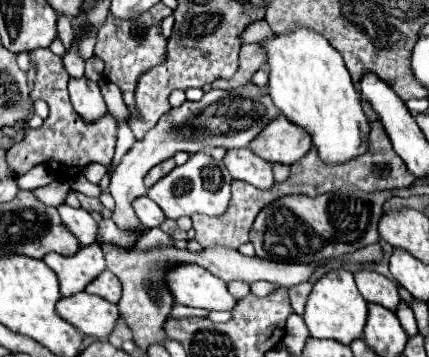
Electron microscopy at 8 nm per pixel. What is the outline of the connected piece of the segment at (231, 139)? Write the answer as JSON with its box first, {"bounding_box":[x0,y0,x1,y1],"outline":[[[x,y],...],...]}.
{"bounding_box":[109,84,281,230],"outline":[[[245,84],[233,90],[211,90],[207,92],[199,102],[185,100],[179,108],[171,108],[155,128],[147,132],[143,140],[137,140],[135,146],[123,156],[121,164],[111,176],[109,192],[115,198],[115,210],[113,210],[113,222],[123,230],[135,230],[139,228],[139,220],[133,212],[133,198],[143,196],[147,192],[143,178],[155,164],[171,158],[175,152],[183,150],[189,154],[223,146],[223,148],[241,148],[249,146],[251,140],[281,112],[275,108],[271,96],[263,90],[259,90],[255,84]]]}

